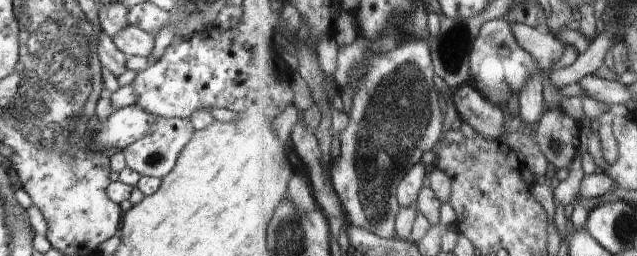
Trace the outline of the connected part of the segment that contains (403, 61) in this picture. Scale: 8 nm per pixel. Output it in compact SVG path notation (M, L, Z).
M366 34L358 35L355 42L340 45L338 65L334 79L341 87L350 83L350 71L354 68L366 68L367 77L363 79L361 91L355 98L354 109L350 113L350 124L342 131L342 152L332 159L331 175L336 187L346 201L351 221L363 228L375 231L385 238L392 239L401 235L398 229L399 213L402 205L396 191L400 181L412 171L415 165L421 163L426 151L437 147L446 131L446 114L442 107L443 94L434 81L435 63L433 45L430 41L415 39L403 43L389 54L374 54L372 45Z

